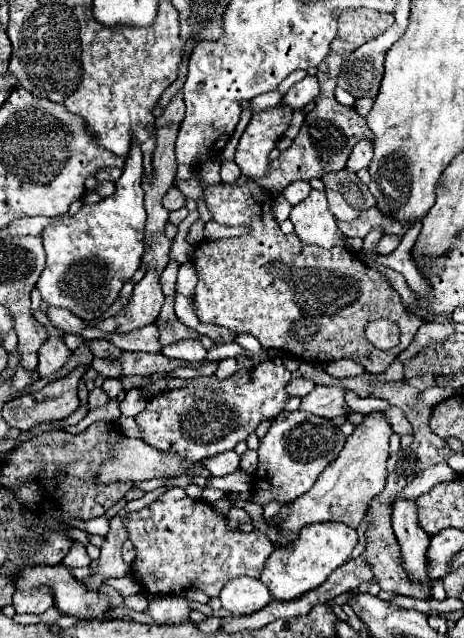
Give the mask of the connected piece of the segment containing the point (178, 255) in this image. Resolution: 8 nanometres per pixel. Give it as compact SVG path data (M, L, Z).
M197 210L190 212L188 216L178 225L176 237L172 239L172 247L170 247L170 259L174 259L176 263L188 263L192 257L192 245L186 241L190 226L199 218Z

